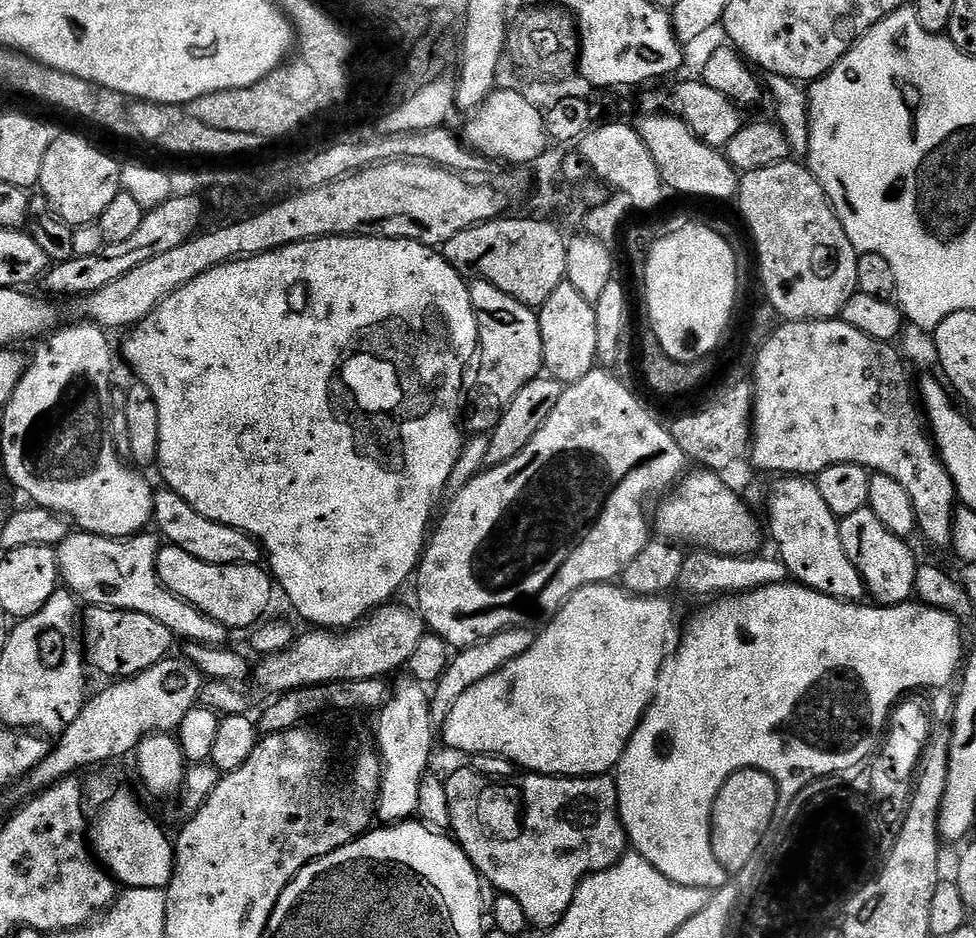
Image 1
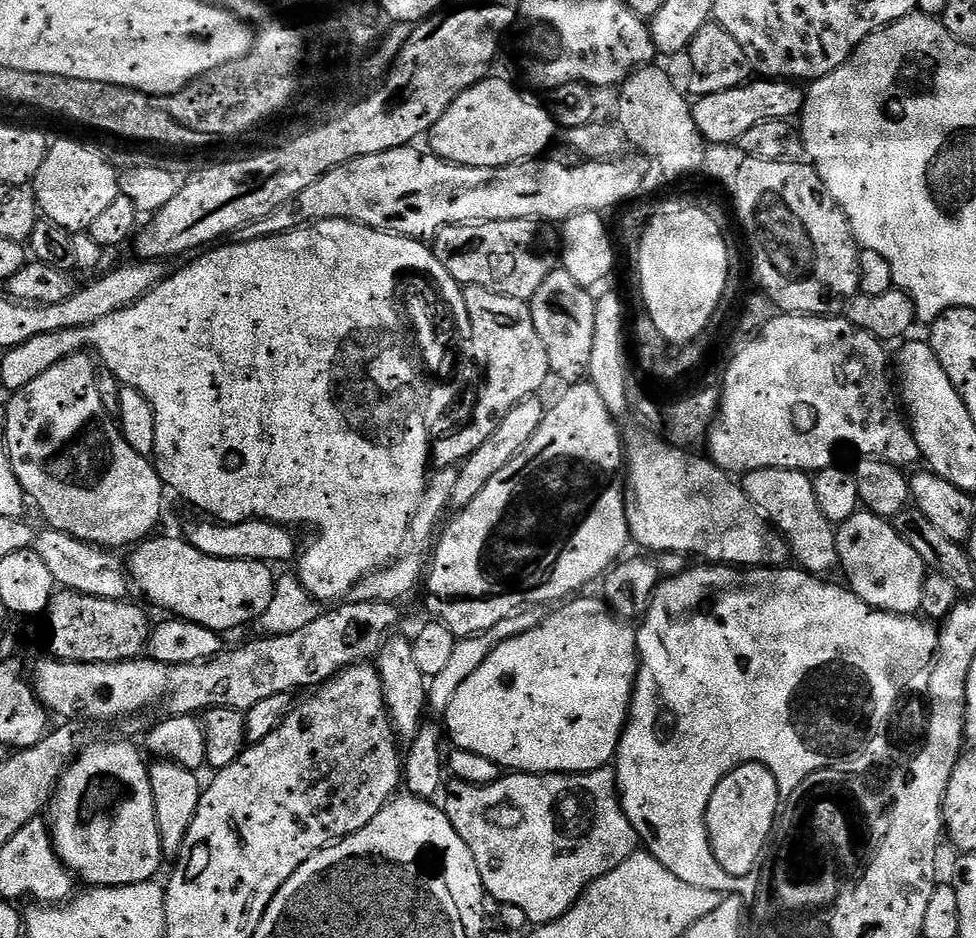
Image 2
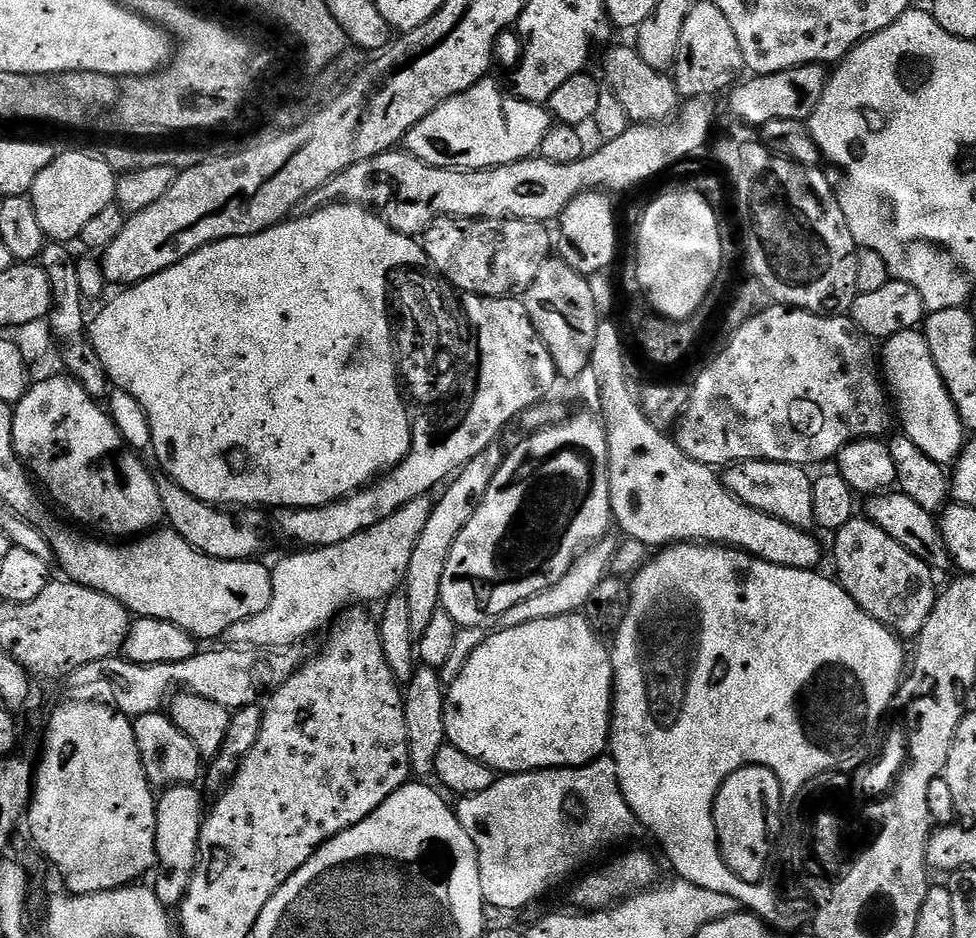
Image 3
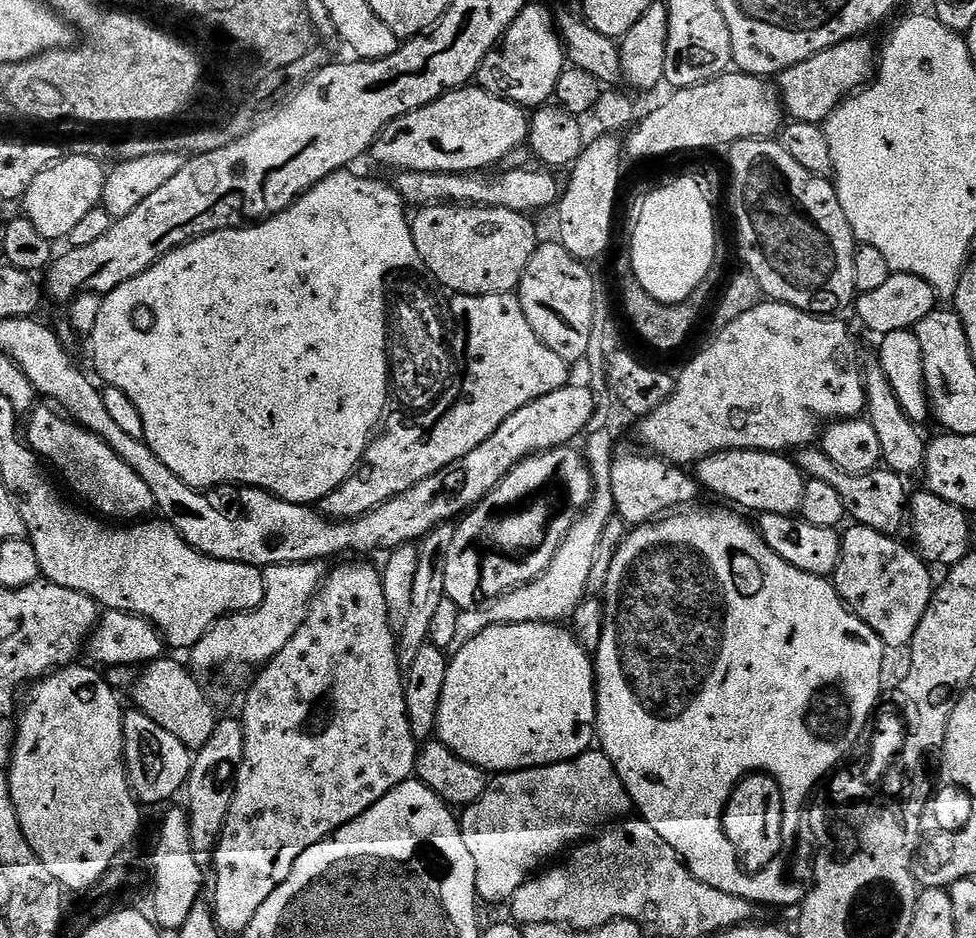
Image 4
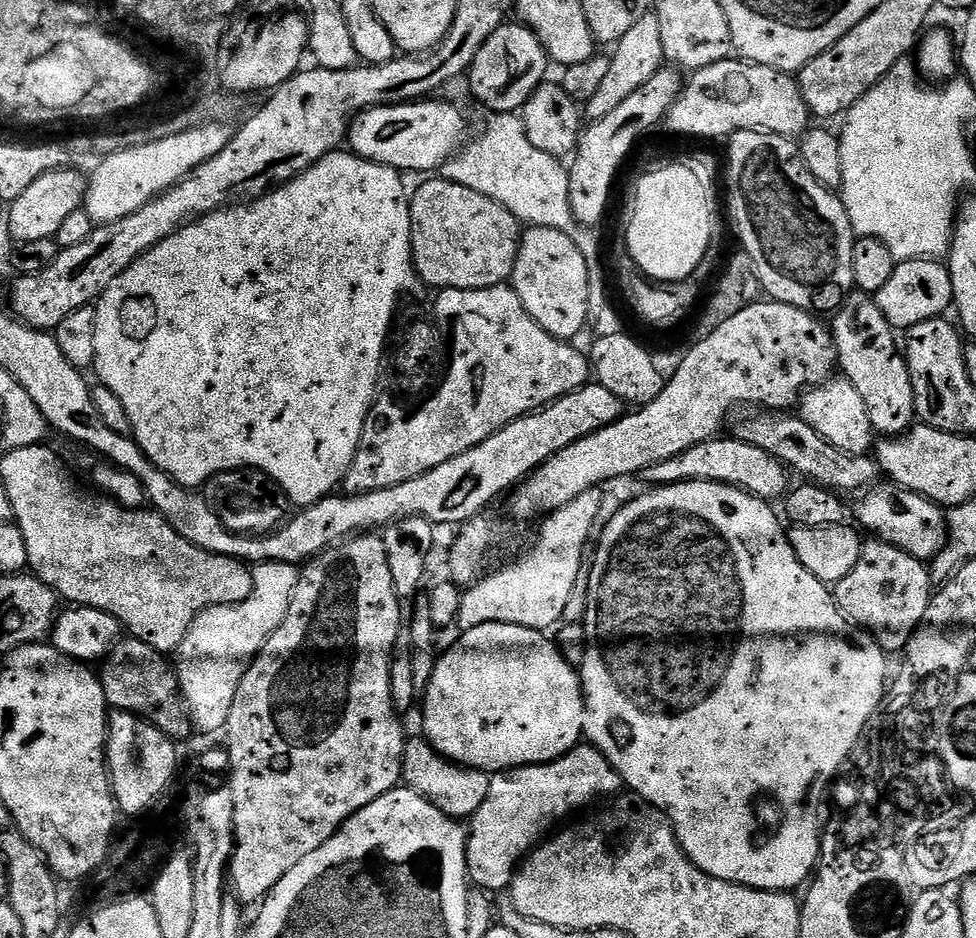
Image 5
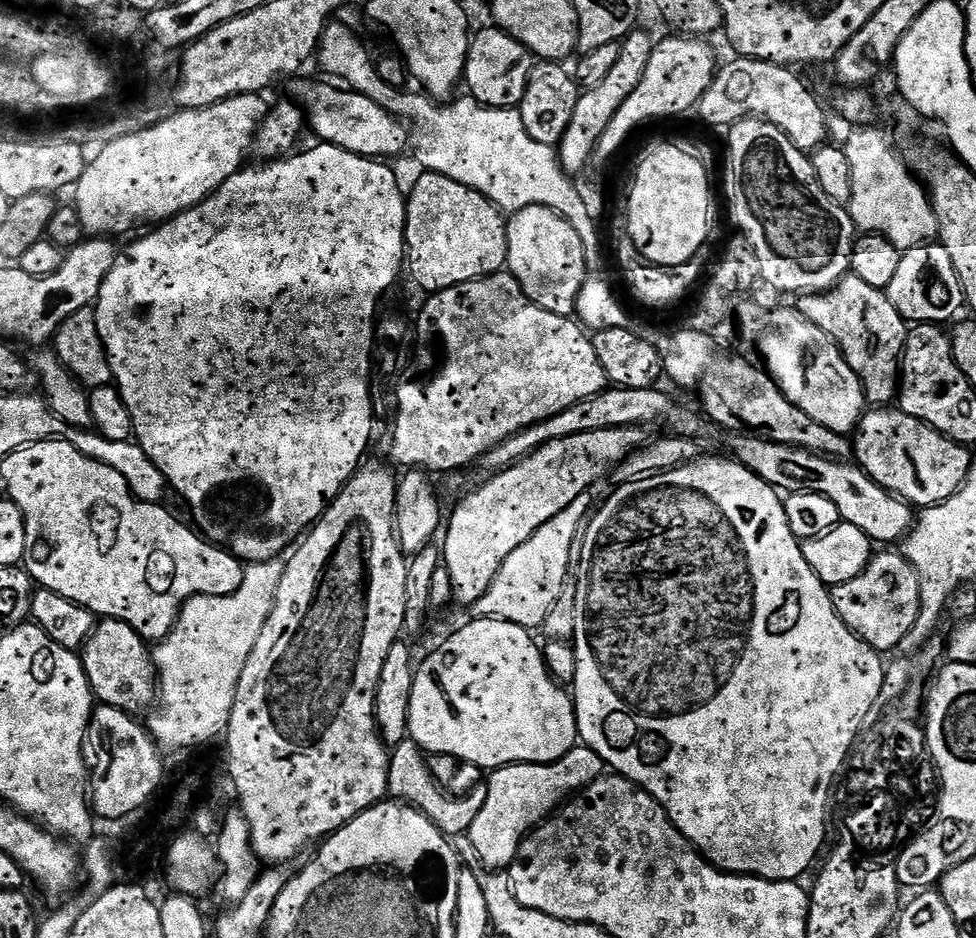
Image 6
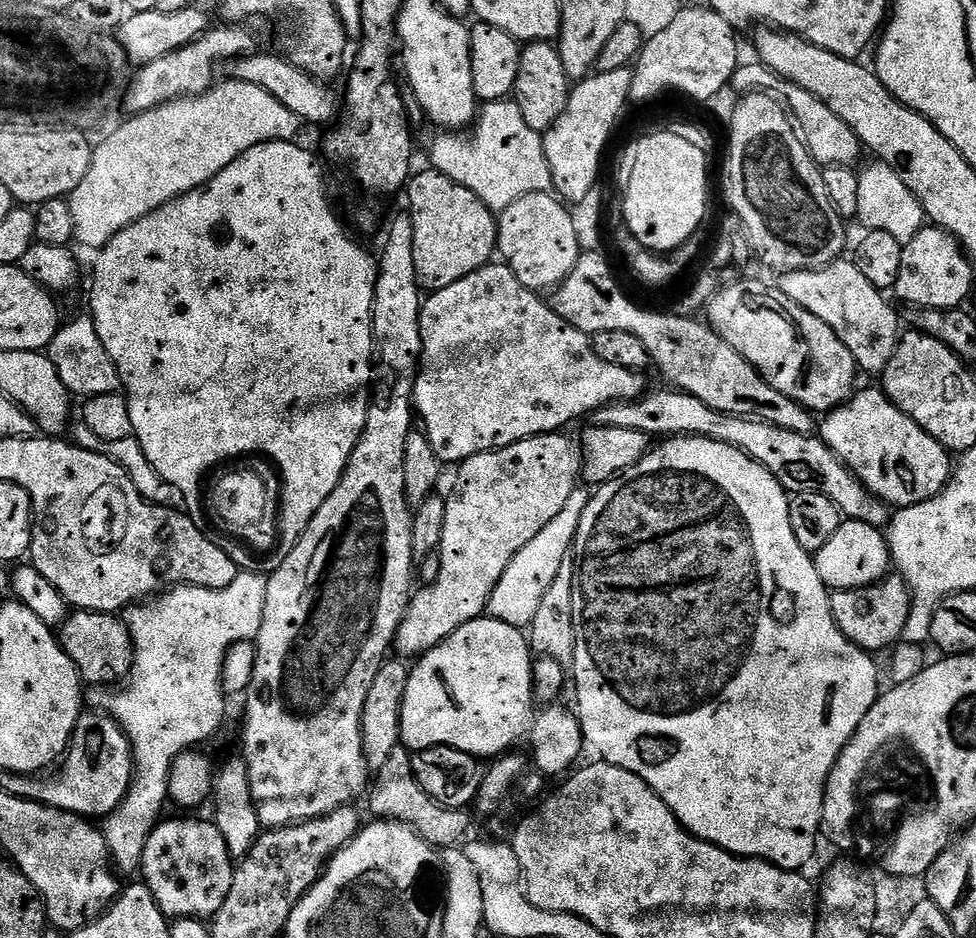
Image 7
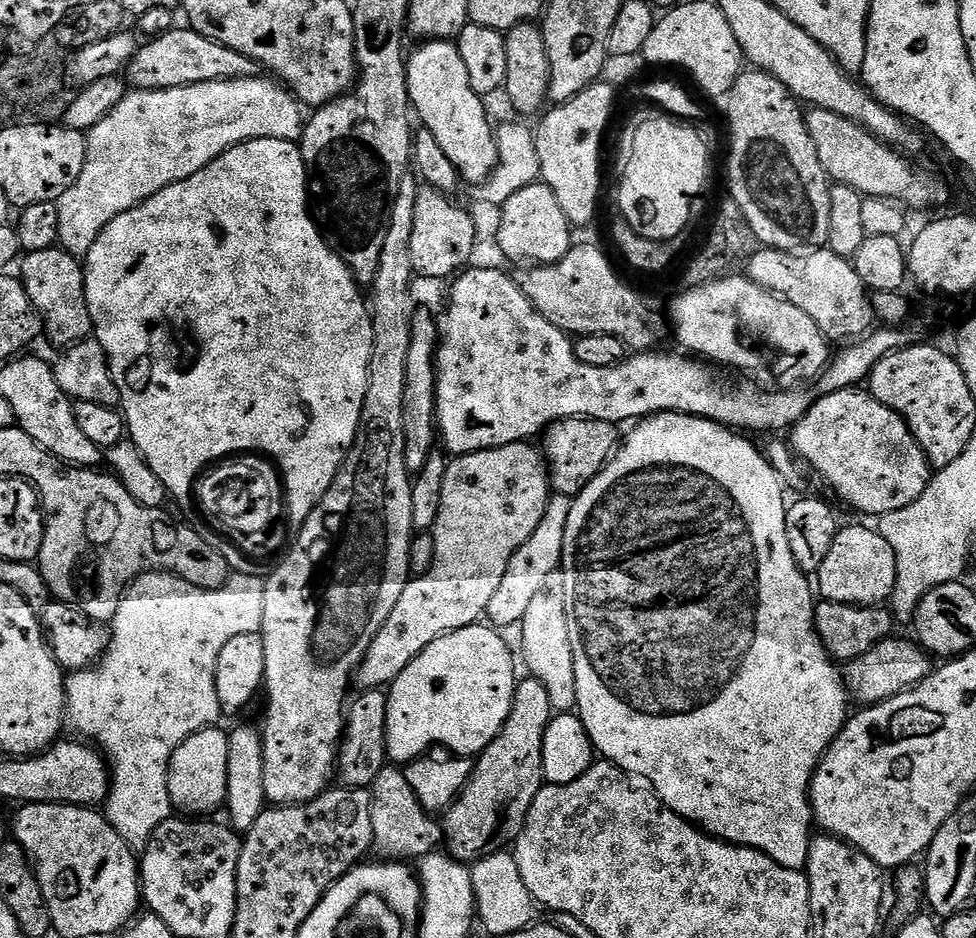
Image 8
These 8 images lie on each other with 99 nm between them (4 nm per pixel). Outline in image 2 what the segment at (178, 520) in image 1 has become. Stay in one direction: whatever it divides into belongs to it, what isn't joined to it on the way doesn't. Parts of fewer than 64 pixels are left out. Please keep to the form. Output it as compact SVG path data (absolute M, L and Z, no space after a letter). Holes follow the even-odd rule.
M200 518L204 520L192 520L188 525L185 526L184 532L182 531L183 539L187 540L190 546L194 546L194 550L202 550L202 554L210 554L210 558L226 558L227 560L257 560L258 562L262 562L263 564L269 566L277 566L276 564L280 564L283 560L292 560L295 561L298 556L298 548L296 552L296 536L291 527L285 526L283 524L275 524L274 522L270 522L269 520L247 520L246 522L242 522L241 524L221 524L211 518Z

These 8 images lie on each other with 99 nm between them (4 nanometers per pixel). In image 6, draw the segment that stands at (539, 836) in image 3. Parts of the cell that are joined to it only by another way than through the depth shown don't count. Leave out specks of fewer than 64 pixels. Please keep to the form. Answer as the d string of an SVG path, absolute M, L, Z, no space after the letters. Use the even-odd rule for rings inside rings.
M577 746L571 748L562 758L549 764L508 764L504 768L497 768L487 777L488 793L482 811L478 818L474 818L474 826L466 834L466 840L472 843L476 856L488 870L504 870L514 862L520 849L520 841L536 827L543 824L561 804L576 795L587 784L595 782L599 776L605 775L606 765L593 748Z

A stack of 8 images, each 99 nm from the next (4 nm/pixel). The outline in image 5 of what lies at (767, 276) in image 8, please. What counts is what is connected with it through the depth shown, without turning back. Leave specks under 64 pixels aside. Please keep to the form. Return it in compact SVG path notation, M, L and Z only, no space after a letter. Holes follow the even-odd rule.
M856 290L840 305L831 320L830 331L832 339L836 342L839 367L842 372L844 368L843 375L852 383L854 390L858 390L858 394L862 394L862 402L866 402L866 414L870 414L873 433L881 432L879 435L884 438L904 435L909 428L917 423L916 403L905 353L902 351L901 345L900 348L896 345L897 333L892 324L886 322L886 314L882 314L882 310L869 293Z

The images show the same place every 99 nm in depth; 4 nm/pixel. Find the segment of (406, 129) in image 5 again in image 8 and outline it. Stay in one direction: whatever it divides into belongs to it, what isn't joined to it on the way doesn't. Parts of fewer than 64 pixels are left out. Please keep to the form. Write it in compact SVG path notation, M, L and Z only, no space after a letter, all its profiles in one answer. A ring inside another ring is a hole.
M174 26L168 32L149 39L147 41L149 44L145 43L136 55L127 61L126 80L133 89L181 88L202 82L237 80L261 75L260 64L254 62L254 58L246 58L246 54L238 54L238 50L230 50L230 46L222 46L198 34L190 26L183 27Z

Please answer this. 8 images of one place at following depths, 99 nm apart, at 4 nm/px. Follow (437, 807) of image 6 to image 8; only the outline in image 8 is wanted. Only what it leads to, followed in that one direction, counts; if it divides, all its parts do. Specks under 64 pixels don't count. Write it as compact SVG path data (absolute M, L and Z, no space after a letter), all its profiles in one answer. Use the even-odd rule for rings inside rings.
M385 766L374 778L372 787L372 809L374 810L375 855L388 862L416 862L441 847L444 830L441 821L424 808L417 794L410 788L405 769L400 766Z

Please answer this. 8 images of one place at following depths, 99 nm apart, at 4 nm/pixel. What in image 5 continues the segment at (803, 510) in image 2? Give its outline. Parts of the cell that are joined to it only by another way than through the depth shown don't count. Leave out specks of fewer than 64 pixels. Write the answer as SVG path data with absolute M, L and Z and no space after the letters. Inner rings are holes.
M721 434L712 440L698 442L698 446L690 446L690 450L682 454L674 454L674 458L654 462L643 472L642 480L645 480L645 485L648 486L677 484L687 480L709 480L729 484L763 500L776 502L776 499L779 501L787 497L790 491L788 476L790 477L789 469L770 454L766 454L766 450L758 450L758 446L750 446L750 442L737 440L735 435Z

